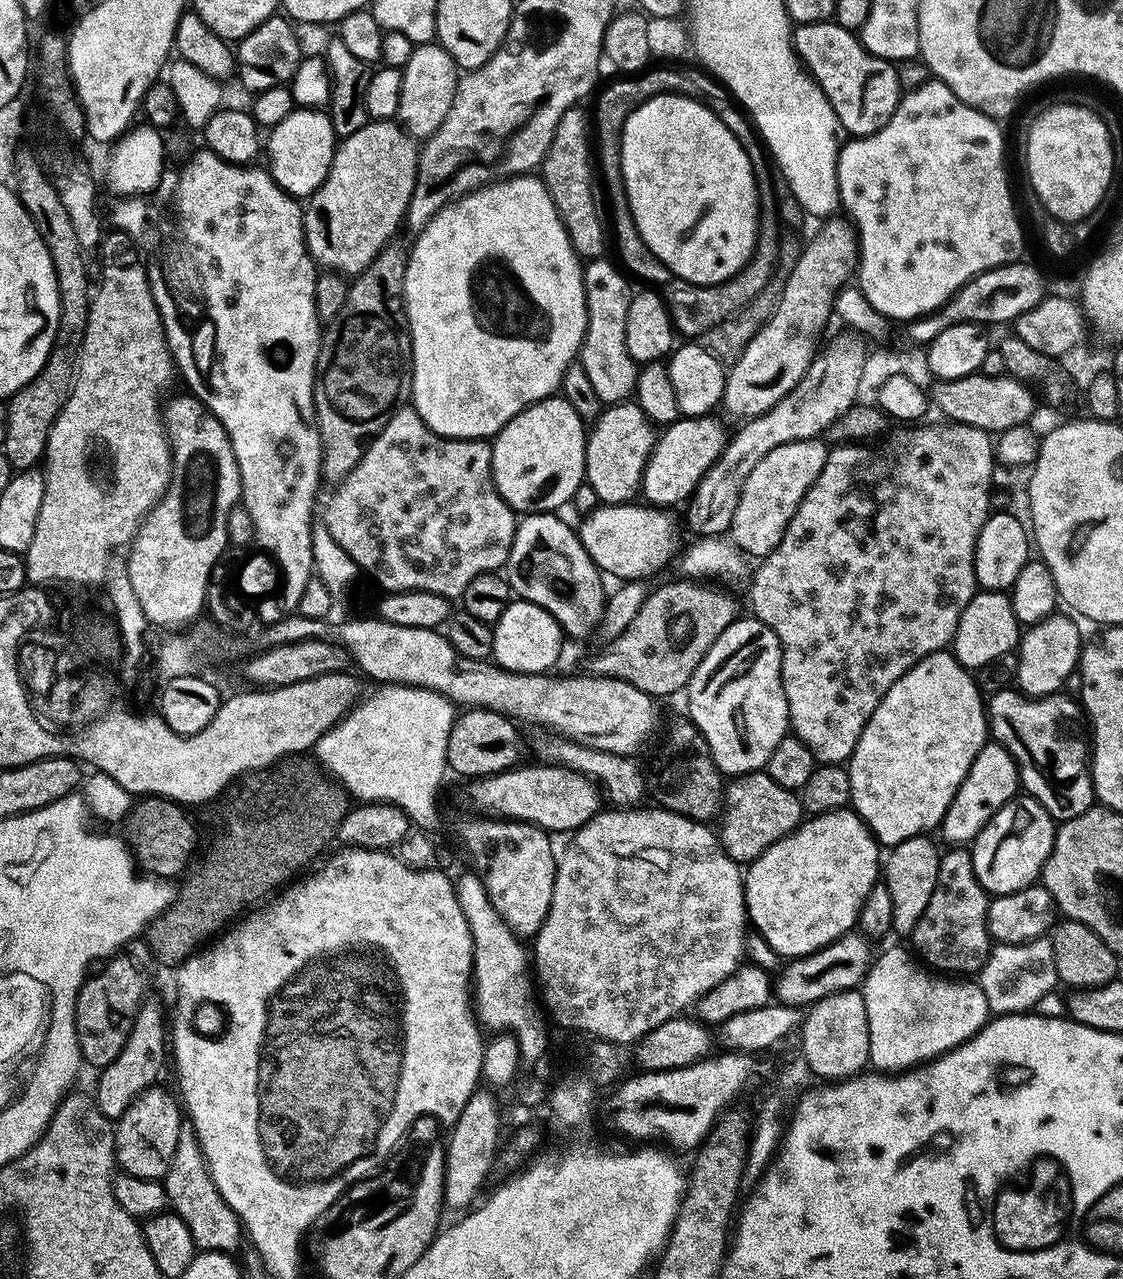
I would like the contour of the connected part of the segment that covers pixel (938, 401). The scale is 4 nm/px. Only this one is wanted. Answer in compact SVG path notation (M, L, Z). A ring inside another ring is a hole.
M973 374L953 380L936 380L930 388L930 400L941 412L945 421L953 424L969 424L989 434L999 434L1019 424L1027 425L1036 408L1036 400L1027 383L1013 376L985 376Z

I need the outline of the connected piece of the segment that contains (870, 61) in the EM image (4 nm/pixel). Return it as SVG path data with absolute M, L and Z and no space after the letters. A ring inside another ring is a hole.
M832 20L820 21L817 24L801 24L794 32L794 47L801 64L807 68L808 73L816 79L816 85L826 94L841 129L849 137L869 136L882 130L882 126L890 122L894 110L900 105L902 95L900 76L896 73L897 65L891 60L884 60L868 52L861 37L853 29L844 28Z

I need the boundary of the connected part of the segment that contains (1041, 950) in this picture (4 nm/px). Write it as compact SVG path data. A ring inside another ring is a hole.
M1043 936L1022 944L995 945L978 973L978 983L986 994L989 1011L995 1015L1020 1014L1033 1009L1038 998L1058 984L1051 939Z

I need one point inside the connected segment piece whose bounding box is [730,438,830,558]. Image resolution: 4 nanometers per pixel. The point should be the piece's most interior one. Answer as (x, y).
(770, 497)

